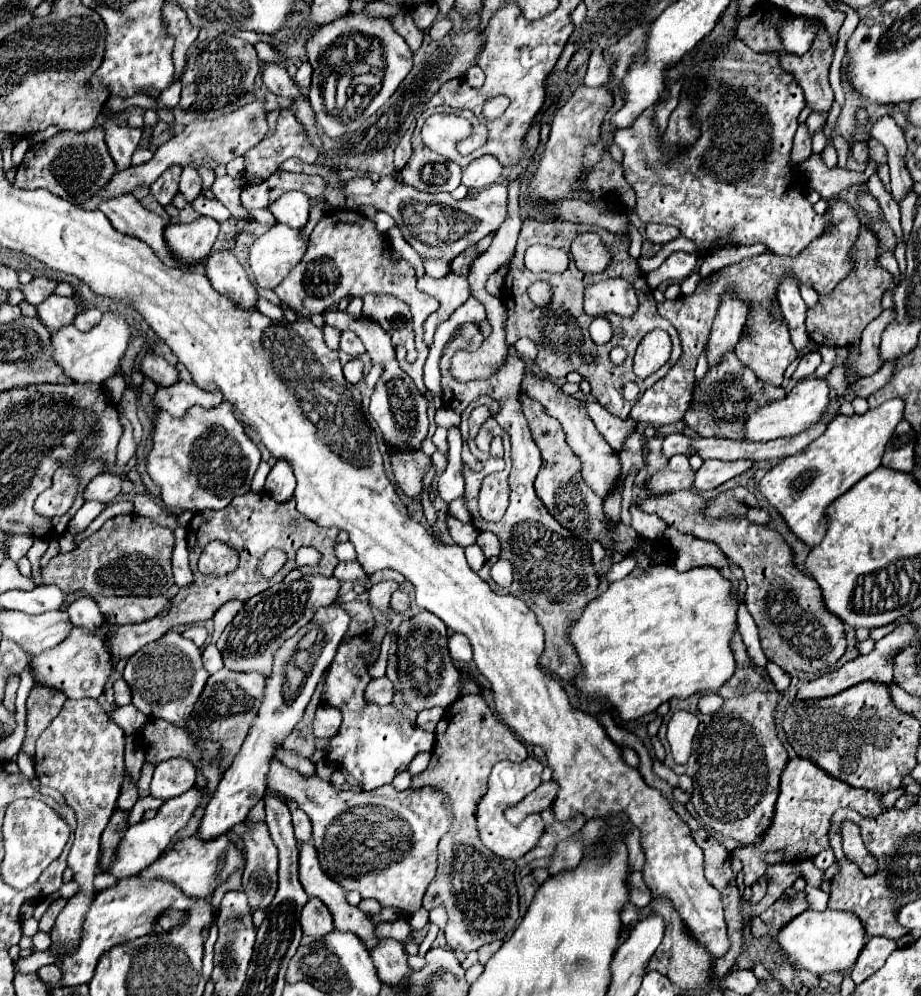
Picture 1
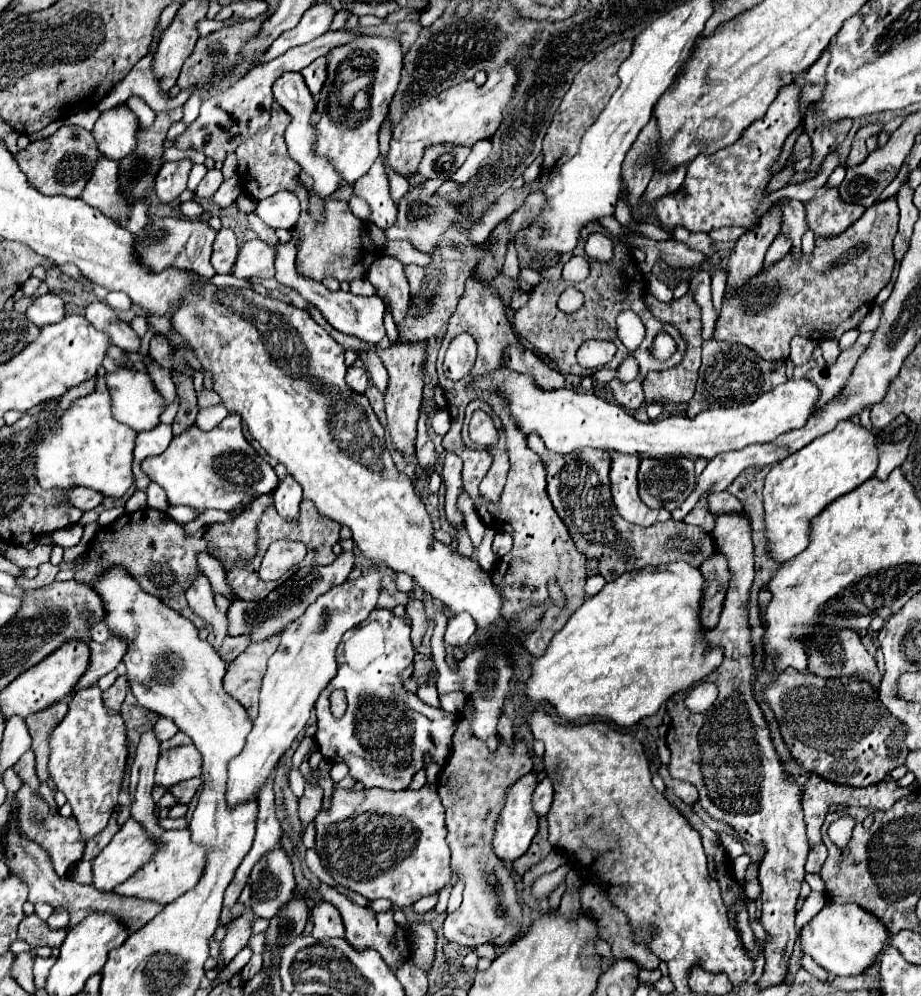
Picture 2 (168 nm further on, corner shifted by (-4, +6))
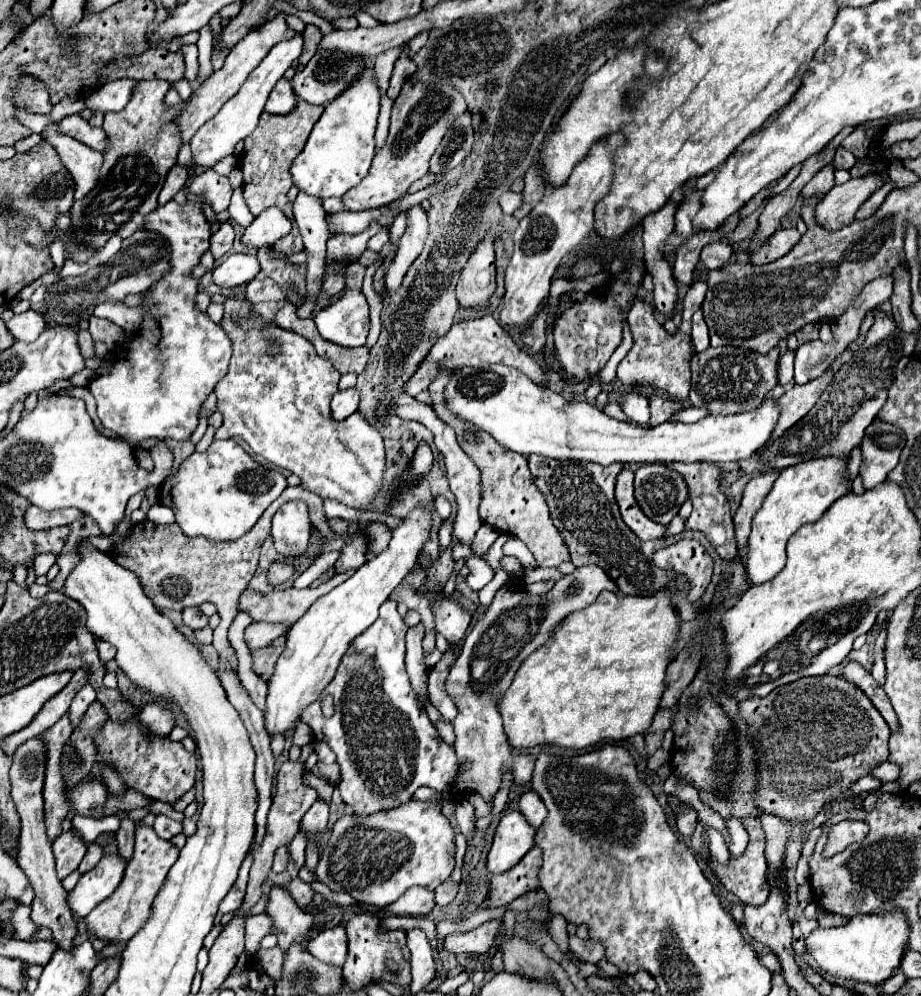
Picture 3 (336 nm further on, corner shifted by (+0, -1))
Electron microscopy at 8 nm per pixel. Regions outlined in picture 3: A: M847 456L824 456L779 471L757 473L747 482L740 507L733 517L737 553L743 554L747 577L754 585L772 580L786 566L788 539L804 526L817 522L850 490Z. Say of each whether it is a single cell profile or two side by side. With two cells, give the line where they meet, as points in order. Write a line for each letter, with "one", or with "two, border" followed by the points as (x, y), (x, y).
A: two, border (779, 471), (751, 520), (747, 546), (743, 554)

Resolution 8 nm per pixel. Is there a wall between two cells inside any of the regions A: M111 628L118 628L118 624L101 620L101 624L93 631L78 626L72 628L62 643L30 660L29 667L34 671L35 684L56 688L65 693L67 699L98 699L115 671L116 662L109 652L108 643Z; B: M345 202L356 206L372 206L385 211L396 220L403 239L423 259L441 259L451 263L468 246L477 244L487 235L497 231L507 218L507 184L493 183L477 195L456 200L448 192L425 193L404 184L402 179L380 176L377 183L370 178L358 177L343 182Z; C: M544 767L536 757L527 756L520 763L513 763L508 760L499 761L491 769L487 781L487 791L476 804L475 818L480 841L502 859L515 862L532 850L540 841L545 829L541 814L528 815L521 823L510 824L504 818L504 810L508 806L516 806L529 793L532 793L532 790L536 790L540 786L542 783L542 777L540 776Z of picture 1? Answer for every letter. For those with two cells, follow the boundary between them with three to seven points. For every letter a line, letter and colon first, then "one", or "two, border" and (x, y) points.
A: one
B: one
C: one

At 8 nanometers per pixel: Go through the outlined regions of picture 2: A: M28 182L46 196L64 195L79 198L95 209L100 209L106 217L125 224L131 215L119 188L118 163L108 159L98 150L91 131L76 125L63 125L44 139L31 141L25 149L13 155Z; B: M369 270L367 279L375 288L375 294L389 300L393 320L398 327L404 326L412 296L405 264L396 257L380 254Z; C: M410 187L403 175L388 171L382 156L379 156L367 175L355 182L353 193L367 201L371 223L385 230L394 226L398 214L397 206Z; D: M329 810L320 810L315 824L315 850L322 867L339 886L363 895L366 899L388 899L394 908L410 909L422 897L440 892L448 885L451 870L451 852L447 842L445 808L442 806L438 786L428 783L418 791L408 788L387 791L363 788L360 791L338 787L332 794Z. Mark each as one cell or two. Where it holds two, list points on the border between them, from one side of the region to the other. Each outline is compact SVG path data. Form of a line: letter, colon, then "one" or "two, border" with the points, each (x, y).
A: two, border (101, 154), (96, 159), (79, 197)
B: one
C: two, border (388, 171), (386, 178), (389, 196), (396, 206)
D: one

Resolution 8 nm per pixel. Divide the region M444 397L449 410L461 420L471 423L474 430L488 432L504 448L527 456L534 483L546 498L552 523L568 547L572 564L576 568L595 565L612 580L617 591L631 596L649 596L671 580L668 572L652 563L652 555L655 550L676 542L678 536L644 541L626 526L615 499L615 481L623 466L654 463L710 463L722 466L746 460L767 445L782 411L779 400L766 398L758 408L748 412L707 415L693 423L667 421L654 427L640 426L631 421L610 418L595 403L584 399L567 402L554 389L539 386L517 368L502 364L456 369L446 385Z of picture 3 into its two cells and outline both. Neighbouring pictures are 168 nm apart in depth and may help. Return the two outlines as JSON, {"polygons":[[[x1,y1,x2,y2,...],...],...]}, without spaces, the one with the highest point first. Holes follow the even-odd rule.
{"polygons":[[[492,364,482,367,465,367,453,371,449,384,444,392,449,410,461,420,471,423,474,430,482,430,491,434,494,440,504,448,530,456,537,454,544,458,559,461,580,461,580,463,596,463,608,466,622,463,668,465,671,463,695,464,710,463,722,466,728,462,739,462,750,458,756,451,767,445,772,432,778,424,782,406,776,398,766,398,758,408,748,412,727,415,707,415,693,423,675,423,667,421,657,426,640,426,631,421,617,420,604,414,595,403,584,399,567,402,559,392,548,386,539,386,528,376,502,364]],[[537,454,527,457,534,483,543,492,552,523,568,547,576,568,595,565,612,580,617,591,631,596,649,596,671,580,670,574,652,563,654,551,676,542,678,536,640,540,622,520,615,499,615,481,622,463,601,466,580,461,559,461]]]}

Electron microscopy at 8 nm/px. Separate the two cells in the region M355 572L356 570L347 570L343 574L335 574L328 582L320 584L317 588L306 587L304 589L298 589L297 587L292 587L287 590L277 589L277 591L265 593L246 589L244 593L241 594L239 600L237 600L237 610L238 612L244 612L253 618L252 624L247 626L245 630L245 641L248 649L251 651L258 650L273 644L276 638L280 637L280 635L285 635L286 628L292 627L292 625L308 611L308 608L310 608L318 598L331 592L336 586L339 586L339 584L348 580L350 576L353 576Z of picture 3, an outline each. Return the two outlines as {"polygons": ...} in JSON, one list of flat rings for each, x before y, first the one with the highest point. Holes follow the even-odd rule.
{"polygons":[[[347,570,343,574,335,574,333,578,328,580,328,582,320,584,317,588,306,587,304,589,298,589,297,587,292,587,287,590,277,589,277,591,269,591,265,593,246,589,244,593,241,594,239,600,237,600,237,610,238,612,244,612,251,616,253,621,279,623,285,625,286,628,289,628,308,611,308,608,310,608,318,598,331,592,336,586,339,586,339,584,348,580,350,576,353,576,355,572,356,570]],[[253,621,245,630,245,641,248,649,258,650,266,648,274,643,280,635,285,635,285,625,268,623,265,621]]]}

